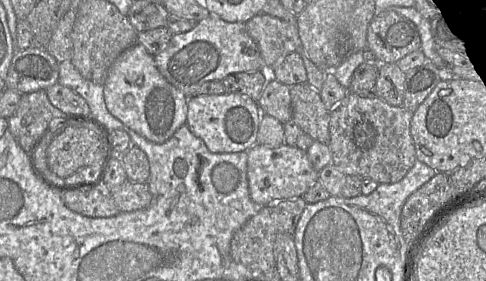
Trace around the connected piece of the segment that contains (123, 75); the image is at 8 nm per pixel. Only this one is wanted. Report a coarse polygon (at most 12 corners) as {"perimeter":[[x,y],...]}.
{"perimeter":[[138,42],[112,63],[114,118],[153,143],[186,124],[188,97]]}

